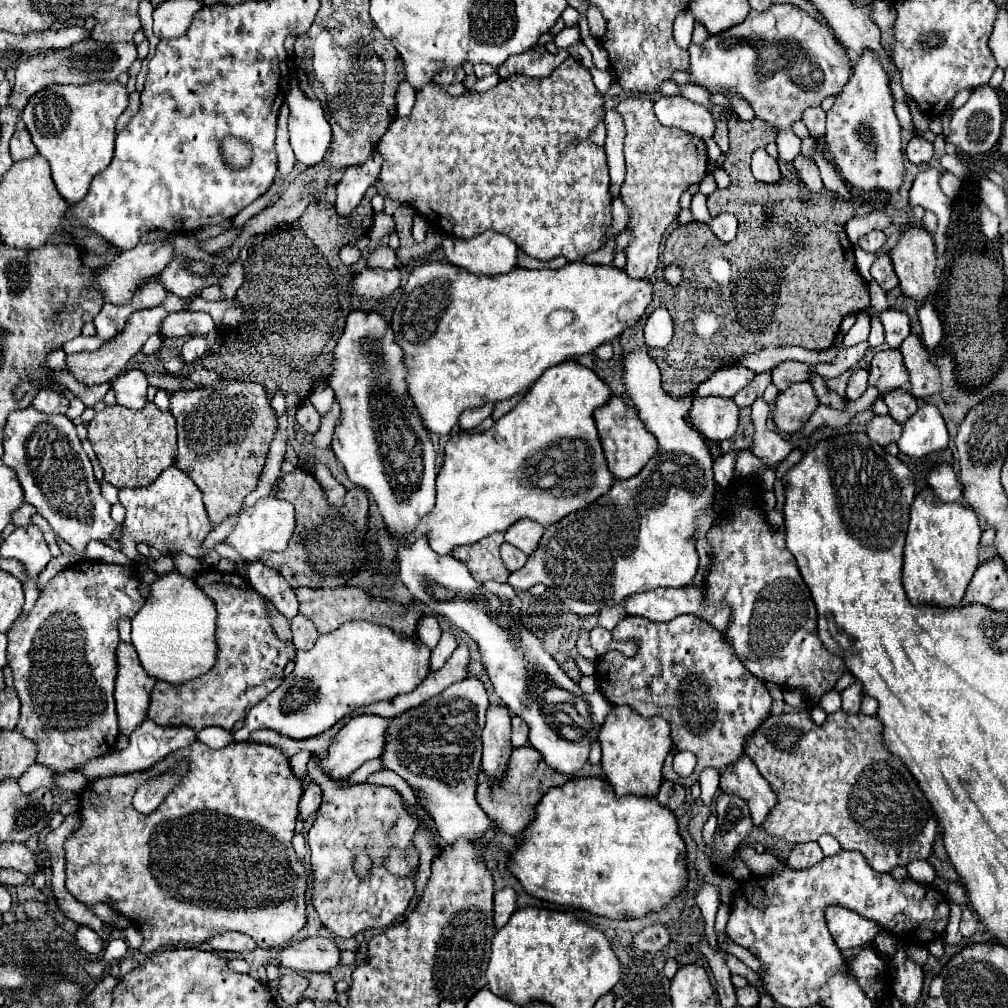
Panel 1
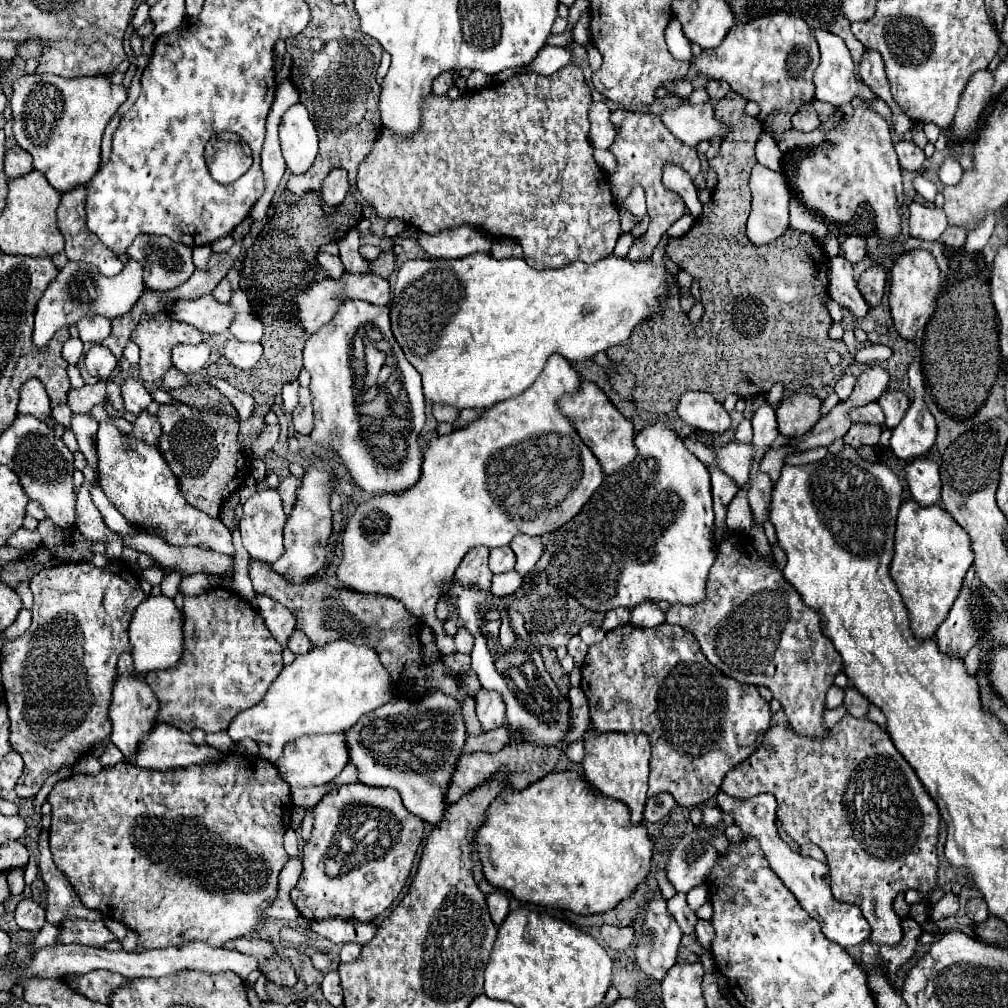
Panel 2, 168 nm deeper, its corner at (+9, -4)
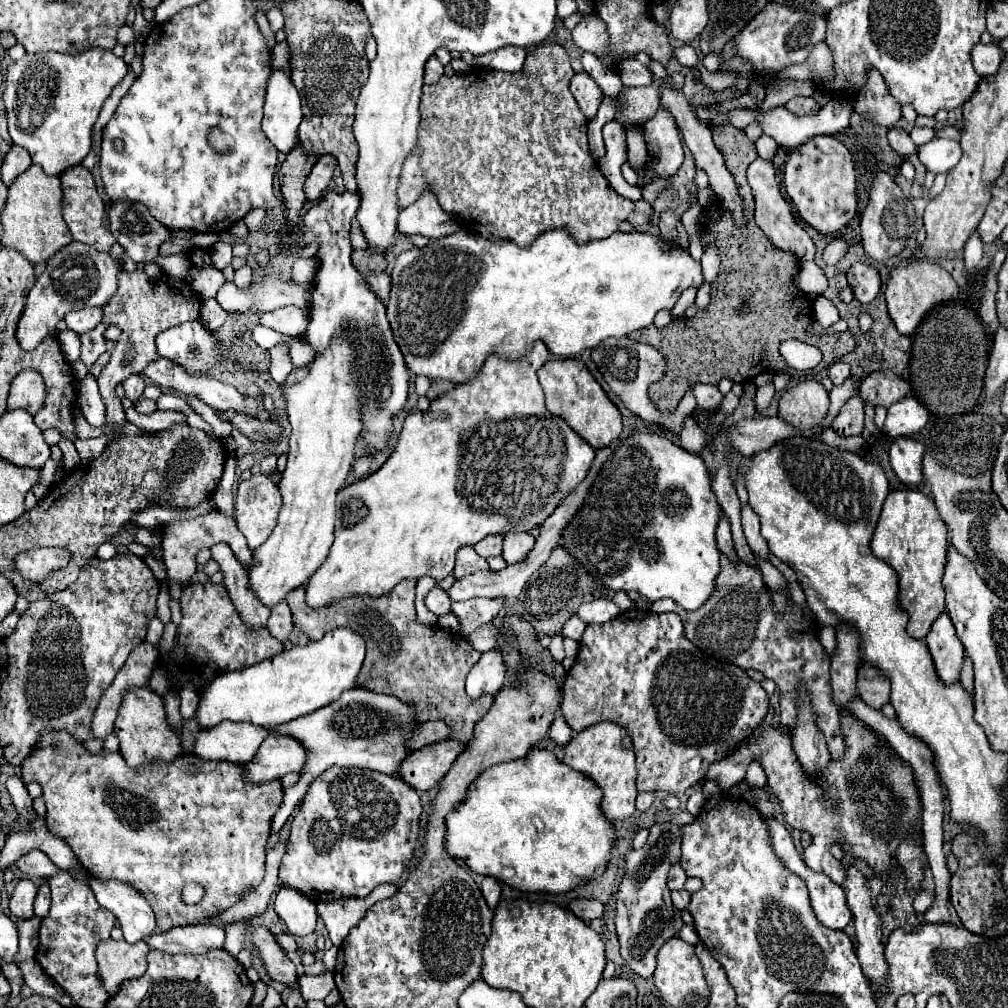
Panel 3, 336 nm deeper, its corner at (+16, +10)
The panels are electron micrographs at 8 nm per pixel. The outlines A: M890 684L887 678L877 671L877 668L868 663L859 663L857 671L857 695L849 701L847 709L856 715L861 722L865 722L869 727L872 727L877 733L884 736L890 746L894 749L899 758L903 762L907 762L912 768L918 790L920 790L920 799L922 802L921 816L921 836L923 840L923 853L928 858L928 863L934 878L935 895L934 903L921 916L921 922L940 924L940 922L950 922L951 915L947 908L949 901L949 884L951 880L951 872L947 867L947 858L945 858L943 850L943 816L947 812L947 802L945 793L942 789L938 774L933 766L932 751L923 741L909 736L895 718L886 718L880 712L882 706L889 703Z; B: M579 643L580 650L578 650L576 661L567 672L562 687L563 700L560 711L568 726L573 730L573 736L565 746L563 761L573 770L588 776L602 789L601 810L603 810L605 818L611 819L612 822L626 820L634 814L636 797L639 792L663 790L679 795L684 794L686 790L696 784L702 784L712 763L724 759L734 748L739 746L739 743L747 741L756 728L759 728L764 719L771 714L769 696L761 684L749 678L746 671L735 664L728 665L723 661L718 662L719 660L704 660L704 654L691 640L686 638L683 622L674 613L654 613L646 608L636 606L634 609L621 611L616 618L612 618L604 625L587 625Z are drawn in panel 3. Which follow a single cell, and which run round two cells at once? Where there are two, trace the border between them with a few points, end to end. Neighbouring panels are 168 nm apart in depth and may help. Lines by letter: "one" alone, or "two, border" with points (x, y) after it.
A: two, border (856, 695), (874, 709), (879, 710)
B: two, border (573, 733), (605, 720), (620, 725), (631, 738), (636, 768), (634, 782), (639, 791)

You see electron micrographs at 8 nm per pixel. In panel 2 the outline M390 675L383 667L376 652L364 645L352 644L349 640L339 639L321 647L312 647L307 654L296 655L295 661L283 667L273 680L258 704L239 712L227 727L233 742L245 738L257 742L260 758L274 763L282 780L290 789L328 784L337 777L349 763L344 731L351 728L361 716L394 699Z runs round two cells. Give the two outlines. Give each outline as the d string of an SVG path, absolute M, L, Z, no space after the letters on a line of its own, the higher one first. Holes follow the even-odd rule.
M334 640L325 646L312 647L307 654L296 655L295 661L284 666L279 676L273 680L260 702L239 712L231 720L227 732L233 742L241 742L245 738L257 742L260 758L275 763L283 753L287 742L301 736L347 731L361 716L383 706L395 696L389 672L385 670L379 656L372 648L352 644L349 640Z
M344 732L336 734L318 734L301 736L287 742L283 753L276 760L274 766L282 780L289 784L290 789L296 787L312 787L328 784L337 777L344 766L349 763Z

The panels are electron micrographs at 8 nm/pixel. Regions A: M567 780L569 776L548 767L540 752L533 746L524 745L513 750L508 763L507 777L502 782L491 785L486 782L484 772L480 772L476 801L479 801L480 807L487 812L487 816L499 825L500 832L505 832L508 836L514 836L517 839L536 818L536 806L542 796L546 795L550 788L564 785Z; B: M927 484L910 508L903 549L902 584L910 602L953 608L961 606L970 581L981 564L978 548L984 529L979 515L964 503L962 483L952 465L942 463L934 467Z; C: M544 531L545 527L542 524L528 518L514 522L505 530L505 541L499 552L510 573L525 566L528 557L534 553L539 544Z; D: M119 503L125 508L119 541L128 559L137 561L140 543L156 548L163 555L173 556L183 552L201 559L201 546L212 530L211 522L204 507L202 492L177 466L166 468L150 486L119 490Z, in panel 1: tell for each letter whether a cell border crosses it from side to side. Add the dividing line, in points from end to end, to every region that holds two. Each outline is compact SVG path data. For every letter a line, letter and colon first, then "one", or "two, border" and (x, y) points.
A: one
B: two, border (928, 487), (943, 501), (962, 501)
C: two, border (504, 541), (512, 543), (528, 556)
D: one

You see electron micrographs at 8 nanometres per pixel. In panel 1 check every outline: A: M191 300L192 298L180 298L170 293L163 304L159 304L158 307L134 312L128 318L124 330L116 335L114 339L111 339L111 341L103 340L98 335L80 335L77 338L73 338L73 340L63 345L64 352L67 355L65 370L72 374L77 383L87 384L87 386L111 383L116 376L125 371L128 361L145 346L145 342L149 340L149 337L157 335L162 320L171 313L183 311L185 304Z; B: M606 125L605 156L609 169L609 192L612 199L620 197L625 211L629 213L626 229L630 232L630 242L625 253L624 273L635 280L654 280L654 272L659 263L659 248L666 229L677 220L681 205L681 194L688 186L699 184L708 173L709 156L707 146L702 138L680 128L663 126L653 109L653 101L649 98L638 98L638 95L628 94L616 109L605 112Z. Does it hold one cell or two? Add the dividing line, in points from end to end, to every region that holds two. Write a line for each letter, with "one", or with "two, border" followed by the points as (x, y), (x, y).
A: two, border (107, 343), (94, 351), (66, 354)
B: two, border (616, 109), (615, 111), (622, 120), (625, 131), (623, 139), (625, 172), (619, 196)

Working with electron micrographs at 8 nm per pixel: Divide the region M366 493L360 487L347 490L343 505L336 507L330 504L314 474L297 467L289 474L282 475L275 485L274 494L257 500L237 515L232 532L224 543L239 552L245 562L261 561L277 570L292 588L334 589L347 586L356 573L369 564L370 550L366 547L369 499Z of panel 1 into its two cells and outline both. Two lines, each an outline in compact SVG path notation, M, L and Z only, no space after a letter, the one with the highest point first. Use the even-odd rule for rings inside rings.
M295 468L289 474L282 475L280 481L275 485L274 495L280 500L287 501L295 509L295 529L290 537L288 545L283 552L267 551L261 553L259 561L266 566L280 572L292 588L324 588L334 589L347 586L348 582L360 572L362 567L369 564L369 549L366 547L366 534L368 534L368 504L367 491L355 487L347 490L342 506L336 507L328 501L322 485L318 483L312 472L304 468Z
M271 494L257 500L252 506L237 515L232 532L229 533L224 543L239 552L245 562L254 562L259 561L263 552L283 552L294 529L295 509L293 505Z

